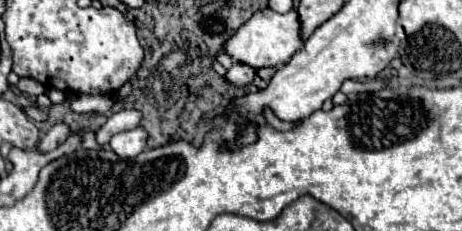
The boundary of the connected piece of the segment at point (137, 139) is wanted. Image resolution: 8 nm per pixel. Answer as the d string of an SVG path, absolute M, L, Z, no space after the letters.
M138 126L134 130L112 136L110 146L120 158L136 158L146 148L146 140L148 140L148 132L142 126Z

